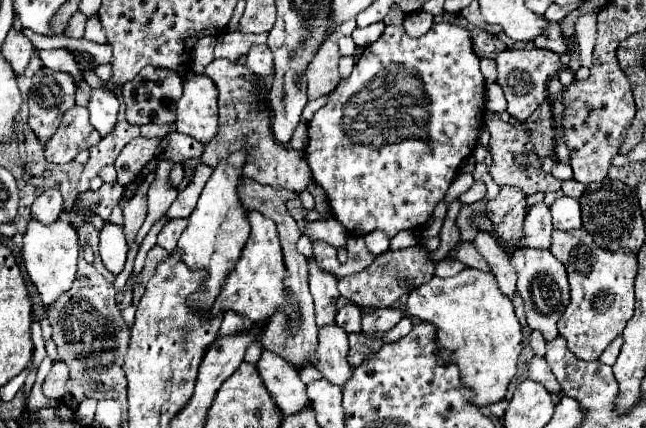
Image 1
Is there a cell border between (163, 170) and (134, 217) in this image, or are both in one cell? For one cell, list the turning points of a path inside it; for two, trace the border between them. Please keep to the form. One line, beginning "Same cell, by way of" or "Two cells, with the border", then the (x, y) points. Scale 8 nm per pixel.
Two cells, with the border (137, 236), (148, 213), (148, 190), (154, 181), (154, 174)

